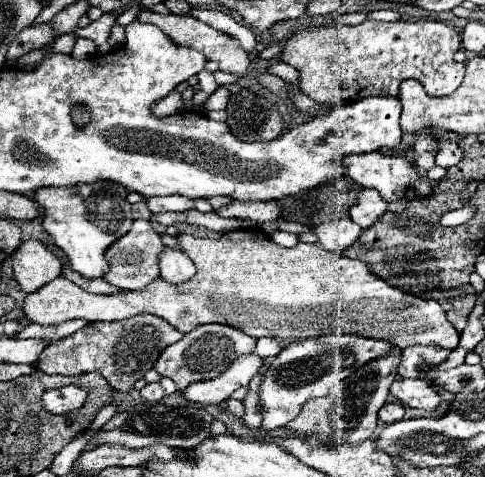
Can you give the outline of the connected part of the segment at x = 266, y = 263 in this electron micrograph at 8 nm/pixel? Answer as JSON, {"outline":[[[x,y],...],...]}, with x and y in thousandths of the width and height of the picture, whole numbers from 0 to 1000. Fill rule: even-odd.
{"outline":[[[493,480],[460,488],[452,501],[410,501],[398,493],[369,493],[369,509],[381,530],[406,556],[406,577],[390,593],[357,597],[324,585],[295,610],[254,610],[237,618],[192,618],[134,581],[118,581],[72,614],[60,614],[47,639],[52,665],[76,681],[118,681],[142,669],[192,673],[241,673],[287,656],[311,656],[348,673],[373,698],[390,698],[419,677],[460,677],[505,694],[509,702],[567,706],[584,715],[616,715],[633,706],[658,706],[674,698],[724,698],[769,711],[794,711],[827,732],[847,723],[897,723],[913,732],[942,732],[946,694],[926,677],[918,648],[897,627],[868,627],[835,614],[786,581],[769,577],[757,551],[736,543],[699,539],[670,526],[658,514],[616,509],[600,522],[567,514],[538,480]]]}

